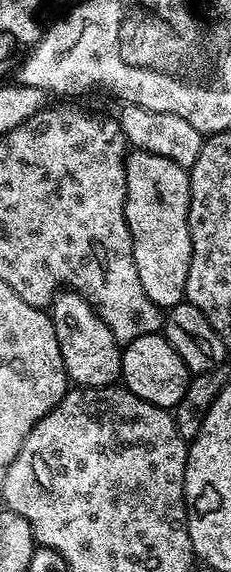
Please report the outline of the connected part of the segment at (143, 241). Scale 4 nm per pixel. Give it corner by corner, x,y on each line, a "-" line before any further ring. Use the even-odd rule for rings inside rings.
130,150
125,157
125,224
133,242
133,264
139,273
143,293
157,307
168,309
185,299
185,282
191,261
189,232
189,173
167,157

